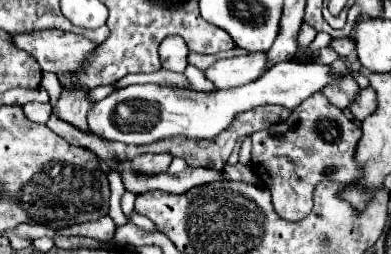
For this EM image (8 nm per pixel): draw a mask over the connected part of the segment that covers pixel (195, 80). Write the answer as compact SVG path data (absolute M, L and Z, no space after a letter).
M187 66L185 78L187 78L187 82L189 82L195 90L213 90L213 88L215 88L215 86L203 76L203 72L201 72L199 68L195 68L195 66Z

